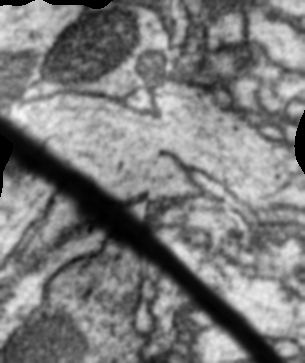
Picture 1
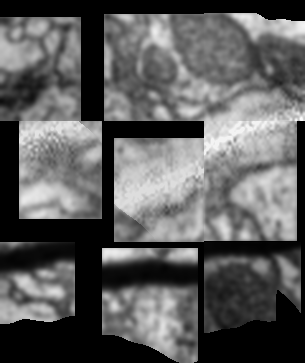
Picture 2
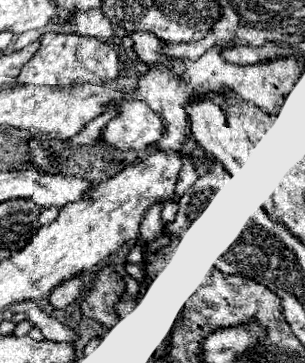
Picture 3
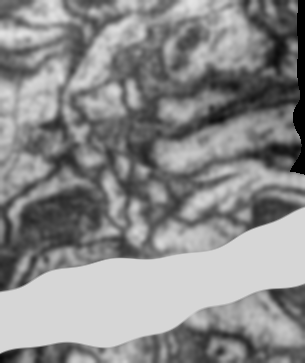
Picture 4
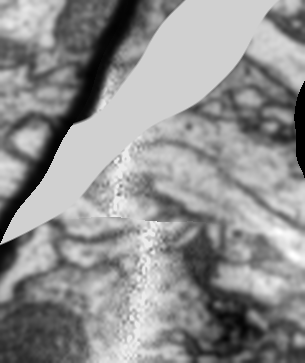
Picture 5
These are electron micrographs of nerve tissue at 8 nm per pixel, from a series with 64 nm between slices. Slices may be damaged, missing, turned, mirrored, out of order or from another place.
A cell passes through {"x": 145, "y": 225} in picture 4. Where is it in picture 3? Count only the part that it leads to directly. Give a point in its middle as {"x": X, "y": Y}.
{"x": 151, "y": 227}

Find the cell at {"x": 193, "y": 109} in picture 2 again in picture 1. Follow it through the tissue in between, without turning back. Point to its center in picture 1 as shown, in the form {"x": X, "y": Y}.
{"x": 142, "y": 101}

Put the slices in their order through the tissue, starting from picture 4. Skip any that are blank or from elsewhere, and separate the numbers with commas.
4, 3, 2, 1, 5

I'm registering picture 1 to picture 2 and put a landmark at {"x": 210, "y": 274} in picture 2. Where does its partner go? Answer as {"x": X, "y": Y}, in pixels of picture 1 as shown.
{"x": 74, "y": 336}

